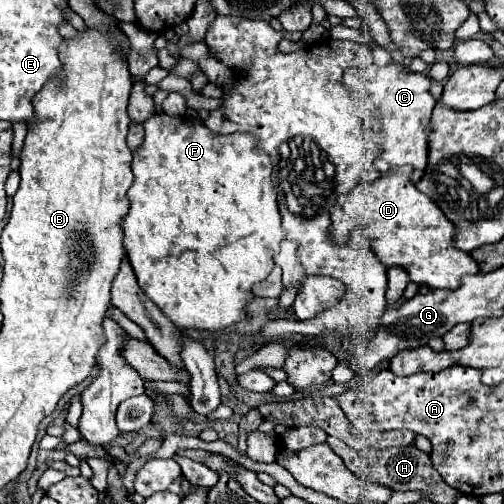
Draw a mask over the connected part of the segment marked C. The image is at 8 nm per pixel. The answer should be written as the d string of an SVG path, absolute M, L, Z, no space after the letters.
M391 62L385 68L351 68L343 76L343 82L353 98L355 114L363 122L363 140L379 146L379 154L371 166L375 161L375 168L381 174L387 174L395 166L411 164L415 168L413 184L417 184L427 168L431 112L435 106L435 98L429 94L431 78L425 74L405 72L401 70L401 64Z

